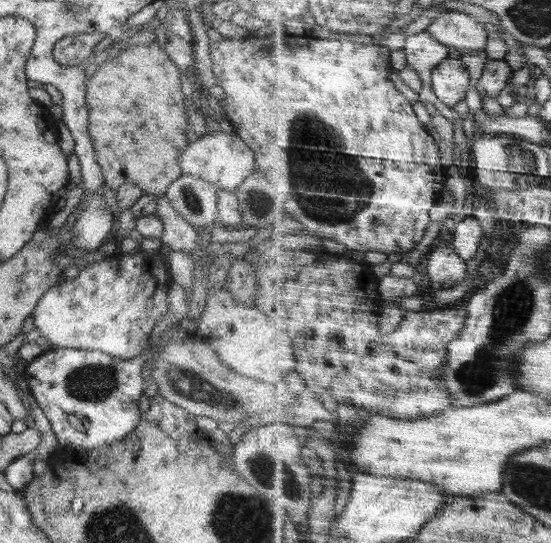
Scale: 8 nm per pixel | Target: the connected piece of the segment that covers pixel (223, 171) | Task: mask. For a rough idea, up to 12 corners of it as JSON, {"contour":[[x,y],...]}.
{"contour":[[233,131],[189,142],[182,175],[233,192],[257,168]]}

